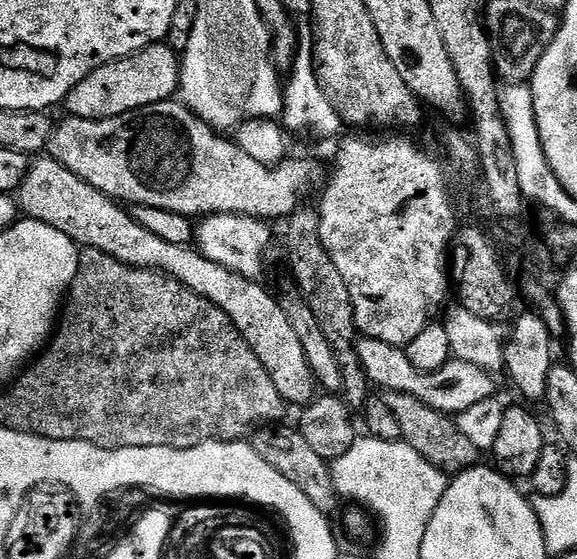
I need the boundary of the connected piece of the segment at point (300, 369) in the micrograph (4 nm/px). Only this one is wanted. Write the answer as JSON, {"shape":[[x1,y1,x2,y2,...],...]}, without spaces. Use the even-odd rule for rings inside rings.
{"shape":[[40,156,29,165,18,191,18,205,27,217,50,224,50,228,58,228,58,232,66,232,66,236,70,236,70,240,75,242,77,247,97,250,137,270,163,270,165,274,186,284,186,288,198,292,198,296,210,300,218,308,222,308,226,316,230,316,230,320,236,325,254,356,262,360,262,368,270,372,270,380,274,380,274,388,278,388,285,403,292,405,293,402,297,408,304,408,317,397,318,387,310,372,306,352,302,352,302,343,294,333,290,320,286,320,286,312,280,307,279,297,275,293,272,295,266,287,260,286,264,284,251,278,243,278,241,274,235,274,222,264,214,264,214,260,210,260,191,245,170,244,162,240,162,236,154,236,154,232,142,228,142,224,138,224,129,211,127,214,124,211,127,209,115,198,98,192,98,188,86,184,86,180,74,176,74,172,70,172,70,168,63,166,57,158]]}

